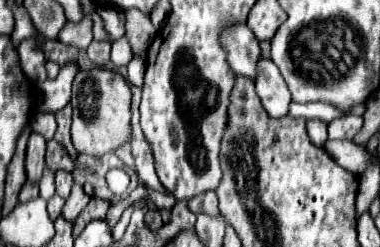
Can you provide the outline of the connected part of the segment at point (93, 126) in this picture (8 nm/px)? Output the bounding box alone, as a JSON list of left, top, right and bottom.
[71,66,131,156]

